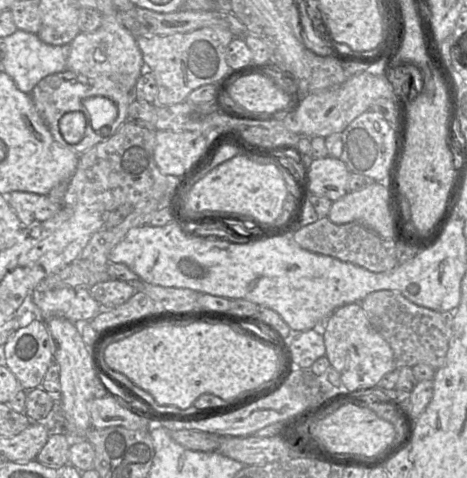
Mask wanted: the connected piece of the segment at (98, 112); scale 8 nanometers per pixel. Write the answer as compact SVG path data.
M92 96L82 101L88 113L88 122L91 128L98 134L102 134L102 141L112 137L117 129L114 129L114 119L117 116L117 106L107 97Z

